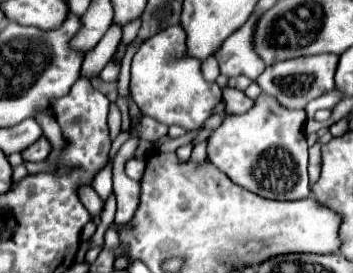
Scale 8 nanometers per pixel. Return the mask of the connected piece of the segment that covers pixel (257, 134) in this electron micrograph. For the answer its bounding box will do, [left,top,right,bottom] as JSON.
[207,93,309,199]

